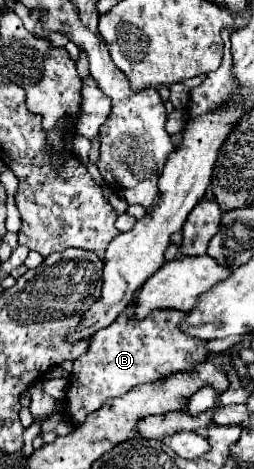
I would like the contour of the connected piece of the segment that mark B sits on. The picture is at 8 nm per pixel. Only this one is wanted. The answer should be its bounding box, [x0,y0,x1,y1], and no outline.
[66,303,208,425]

